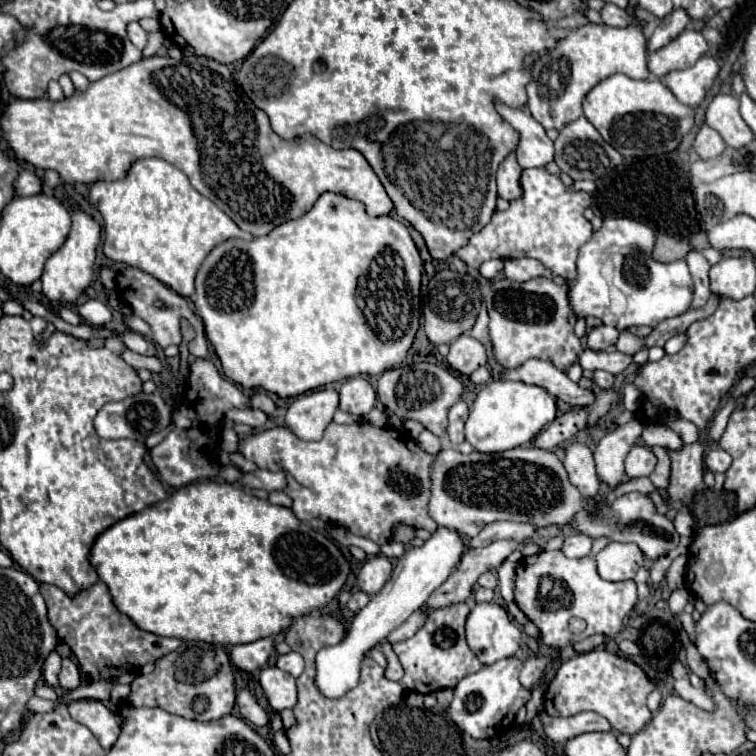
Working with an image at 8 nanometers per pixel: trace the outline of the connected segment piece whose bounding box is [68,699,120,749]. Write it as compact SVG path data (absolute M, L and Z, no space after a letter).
M78 699L68 703L70 717L82 725L86 725L92 735L98 739L98 743L104 749L110 749L120 733L120 723L116 713L112 713L108 707L104 707L102 701L94 699Z

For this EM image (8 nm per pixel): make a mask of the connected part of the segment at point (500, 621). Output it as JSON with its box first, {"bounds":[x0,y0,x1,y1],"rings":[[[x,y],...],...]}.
{"bounds":[466,603,520,665],"rings":[[[476,603],[466,619],[468,645],[484,665],[492,665],[500,659],[514,657],[514,653],[520,647],[520,635],[520,629],[514,623],[510,623],[506,609],[496,603]]]}

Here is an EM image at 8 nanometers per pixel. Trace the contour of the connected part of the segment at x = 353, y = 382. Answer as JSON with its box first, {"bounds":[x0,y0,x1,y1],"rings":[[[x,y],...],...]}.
{"bounds":[340,377,376,417],"rings":[[[352,377],[340,387],[340,409],[358,417],[368,415],[376,405],[374,387],[364,377]]]}

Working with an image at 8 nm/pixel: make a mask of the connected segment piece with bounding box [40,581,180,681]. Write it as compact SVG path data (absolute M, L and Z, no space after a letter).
M102 581L78 591L76 595L66 595L60 587L48 583L42 583L40 591L46 599L52 627L56 629L58 637L72 649L80 671L90 677L90 681L110 681L128 671L136 671L142 665L154 663L156 659L176 651L180 645L180 639L168 639L138 629L130 617L114 607L108 587Z

